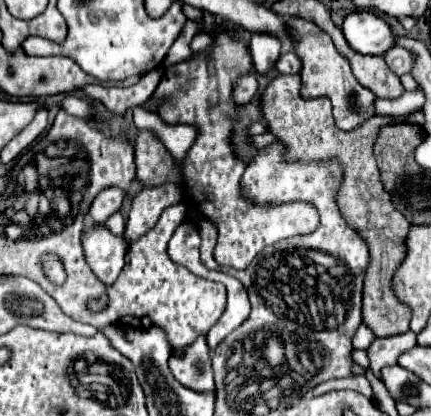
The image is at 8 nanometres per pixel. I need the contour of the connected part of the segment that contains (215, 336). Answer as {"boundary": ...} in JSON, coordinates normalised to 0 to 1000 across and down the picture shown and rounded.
{"boundary":[[[473,637],[469,642],[441,642],[441,651],[450,661],[459,661],[459,666],[520,680],[524,695],[529,695],[524,748],[515,752],[510,772],[483,796],[483,829],[487,829],[487,839],[497,839],[529,800],[538,800],[557,776],[566,776],[575,767],[580,724],[575,724],[566,685],[548,666],[538,666],[538,661],[520,656],[520,651],[487,651]]]}

